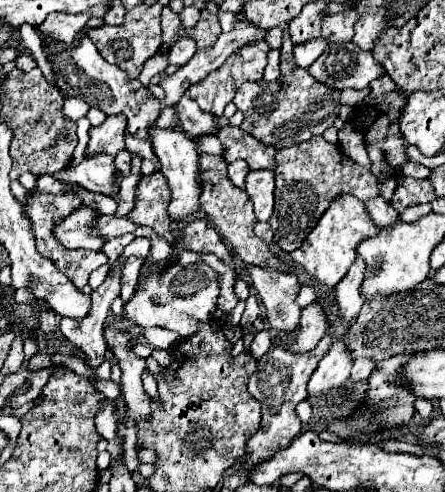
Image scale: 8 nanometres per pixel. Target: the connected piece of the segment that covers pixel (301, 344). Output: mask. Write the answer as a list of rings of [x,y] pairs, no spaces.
[[[312,303],[312,305],[302,309],[300,329],[296,333],[292,333],[288,339],[284,339],[284,341],[292,341],[292,343],[278,341],[276,345],[286,347],[292,353],[306,353],[306,351],[314,349],[320,343],[320,339],[328,331],[328,327],[330,327],[328,313],[322,309],[320,303]]]

